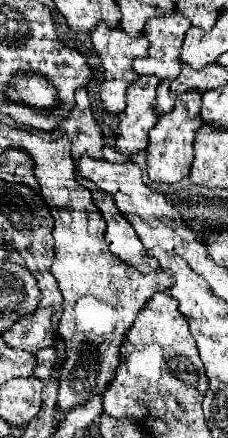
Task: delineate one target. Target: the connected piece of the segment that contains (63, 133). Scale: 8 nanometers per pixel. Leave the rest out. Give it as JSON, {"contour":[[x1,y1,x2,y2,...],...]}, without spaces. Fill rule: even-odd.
{"contour":[[85,88,75,93,75,106,66,120,60,122,60,126,52,132,38,130,40,138,44,140,56,140,56,138,68,138,72,144,72,156,80,158,82,154,104,160,104,134,102,128,96,124,92,114,91,103]]}

